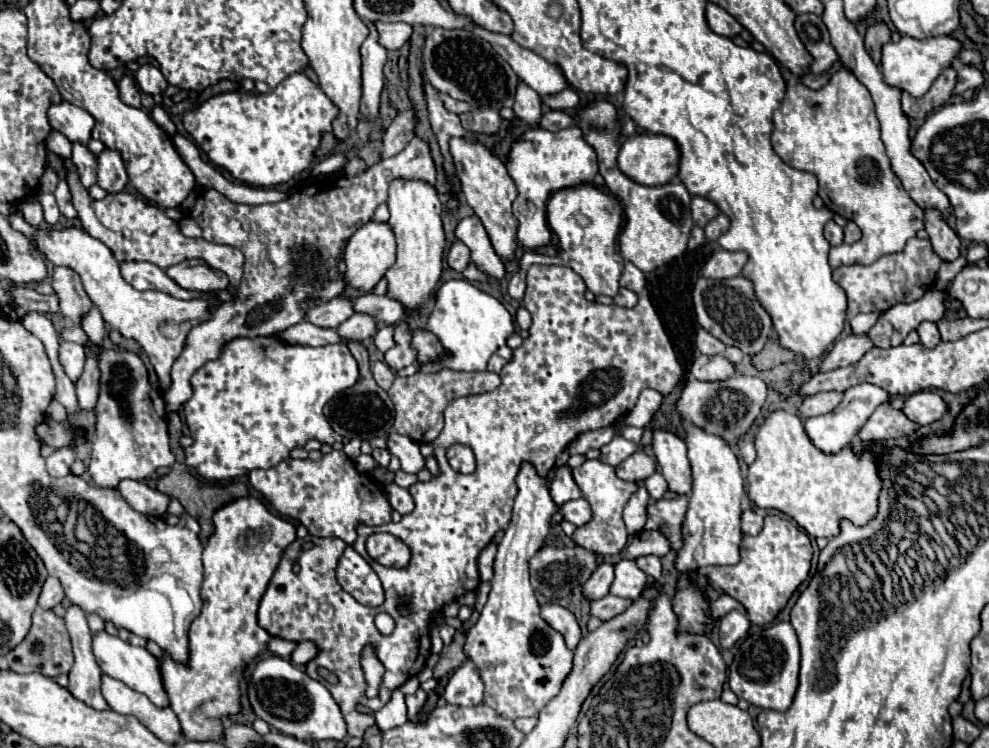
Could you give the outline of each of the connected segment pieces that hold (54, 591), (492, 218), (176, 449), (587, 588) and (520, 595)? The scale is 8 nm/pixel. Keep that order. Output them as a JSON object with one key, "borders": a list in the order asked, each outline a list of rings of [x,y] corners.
{"borders":[[[[46,578],[38,598],[38,606],[44,610],[52,610],[54,606],[60,604],[62,598],[64,598],[64,590],[60,588],[60,582],[56,578]]],[[[452,138],[450,154],[454,160],[454,176],[460,186],[460,194],[464,196],[468,206],[476,212],[476,216],[482,220],[498,256],[512,258],[518,248],[516,246],[518,220],[512,216],[512,200],[516,198],[516,186],[508,176],[504,162],[500,162],[484,144],[468,138]]],[[[168,420],[168,432],[170,432],[170,448],[172,448],[172,452],[174,452],[174,456],[176,456],[176,462],[172,464],[170,472],[158,480],[156,488],[158,488],[160,492],[172,496],[172,498],[178,498],[180,504],[186,508],[186,512],[188,512],[190,516],[196,516],[196,520],[200,522],[200,528],[202,528],[202,530],[200,530],[200,540],[202,540],[202,544],[206,544],[208,536],[214,532],[214,526],[212,526],[212,514],[214,514],[214,510],[218,510],[220,506],[224,506],[226,502],[230,502],[230,500],[234,500],[234,498],[248,496],[248,488],[246,488],[244,482],[230,482],[230,484],[218,484],[218,482],[214,482],[214,484],[204,484],[204,482],[200,482],[196,476],[192,476],[192,474],[188,472],[188,466],[184,464],[184,450],[182,450],[182,446],[180,446],[182,422],[180,422],[180,420]]],[[[604,562],[600,564],[594,574],[588,578],[588,582],[584,584],[584,594],[588,600],[598,600],[602,596],[608,594],[608,588],[614,580],[614,564]]],[[[522,464],[516,484],[518,496],[514,500],[514,514],[498,544],[492,590],[480,612],[480,620],[468,630],[464,646],[466,656],[478,666],[484,680],[484,702],[512,720],[538,714],[548,700],[560,692],[572,668],[572,650],[568,650],[564,638],[540,618],[540,606],[528,576],[528,560],[544,546],[550,532],[550,516],[556,508],[546,480],[538,478],[530,464]]]]}

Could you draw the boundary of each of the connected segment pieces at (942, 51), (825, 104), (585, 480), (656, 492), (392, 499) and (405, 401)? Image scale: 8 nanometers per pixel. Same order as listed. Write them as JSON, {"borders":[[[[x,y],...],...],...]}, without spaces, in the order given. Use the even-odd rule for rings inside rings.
{"borders":[[[[902,36],[900,42],[888,42],[882,48],[882,74],[886,84],[896,86],[900,90],[910,92],[912,96],[924,96],[934,80],[954,64],[960,56],[962,44],[952,36],[934,36],[932,40],[916,40],[910,36]]],[[[840,68],[820,90],[810,90],[802,82],[788,82],[786,100],[774,116],[772,146],[786,164],[816,174],[818,196],[824,206],[856,222],[862,230],[860,242],[840,244],[830,250],[828,260],[832,270],[854,262],[870,264],[884,254],[900,252],[906,240],[924,228],[922,208],[908,196],[890,170],[890,160],[880,138],[880,124],[874,114],[874,102],[868,90],[848,70]],[[860,166],[864,166],[866,178]]],[[[586,460],[582,466],[572,470],[572,476],[574,476],[578,488],[582,490],[582,496],[592,506],[592,522],[588,526],[582,526],[576,530],[574,542],[578,546],[592,550],[592,552],[598,552],[598,554],[612,556],[612,554],[622,552],[624,546],[628,544],[628,530],[626,530],[624,520],[622,520],[622,510],[624,510],[626,502],[630,500],[630,496],[636,492],[638,484],[620,480],[616,476],[614,468],[600,462],[600,460]]],[[[654,472],[650,478],[646,478],[644,484],[646,484],[646,488],[648,488],[648,494],[650,494],[654,500],[660,500],[660,498],[666,494],[666,490],[668,490],[668,484],[666,484],[664,476],[658,474],[658,472]]],[[[390,484],[386,486],[386,494],[388,494],[388,502],[392,504],[392,508],[400,512],[402,516],[414,510],[414,500],[406,488],[400,488],[398,484]]],[[[444,370],[444,372],[436,372],[436,374],[424,374],[424,372],[416,372],[414,376],[408,378],[400,378],[396,376],[392,388],[388,390],[388,396],[394,402],[394,428],[400,434],[406,434],[408,438],[412,438],[418,444],[426,444],[432,442],[444,428],[444,408],[448,406],[448,402],[452,402],[454,398],[462,398],[462,396],[470,396],[470,394],[480,394],[480,392],[492,392],[500,386],[500,376],[496,372],[452,372],[452,370]]]]}

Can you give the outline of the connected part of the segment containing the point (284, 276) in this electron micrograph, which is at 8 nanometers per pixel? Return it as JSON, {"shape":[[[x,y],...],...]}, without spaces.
{"shape":[[[414,138],[400,154],[376,162],[358,176],[318,180],[316,184],[274,204],[236,204],[216,190],[200,194],[192,212],[178,222],[182,234],[238,248],[246,258],[244,278],[236,290],[236,300],[222,304],[216,308],[212,320],[190,330],[184,350],[172,366],[170,388],[164,390],[166,412],[178,410],[192,398],[190,378],[206,362],[216,360],[230,340],[282,332],[284,328],[304,320],[310,300],[328,302],[344,292],[344,244],[356,228],[370,222],[376,206],[386,202],[388,186],[396,178],[422,180],[434,186],[436,170],[432,168],[432,156],[426,142]]]}

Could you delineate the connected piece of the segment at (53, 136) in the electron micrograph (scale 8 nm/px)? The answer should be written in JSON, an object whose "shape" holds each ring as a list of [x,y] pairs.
{"shape":[[[52,130],[52,132],[48,134],[48,138],[46,138],[46,148],[52,150],[54,154],[62,156],[62,158],[70,158],[70,154],[72,154],[72,142],[70,142],[64,134],[60,134],[60,132],[56,132],[56,130]]]}

